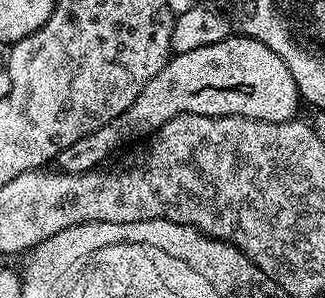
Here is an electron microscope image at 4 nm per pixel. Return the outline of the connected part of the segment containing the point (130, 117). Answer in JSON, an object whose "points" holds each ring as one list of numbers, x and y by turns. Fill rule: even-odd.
{"points":[[232,33,227,38,189,53,172,54,171,58,137,93,137,101,113,121,101,125,93,133,73,141,69,149,61,149,53,163,66,175,83,175,94,171,121,143,141,135,150,136,178,115,208,115,245,117,266,123,284,123,300,113,301,96,289,73,289,65,261,41,242,33]]}

